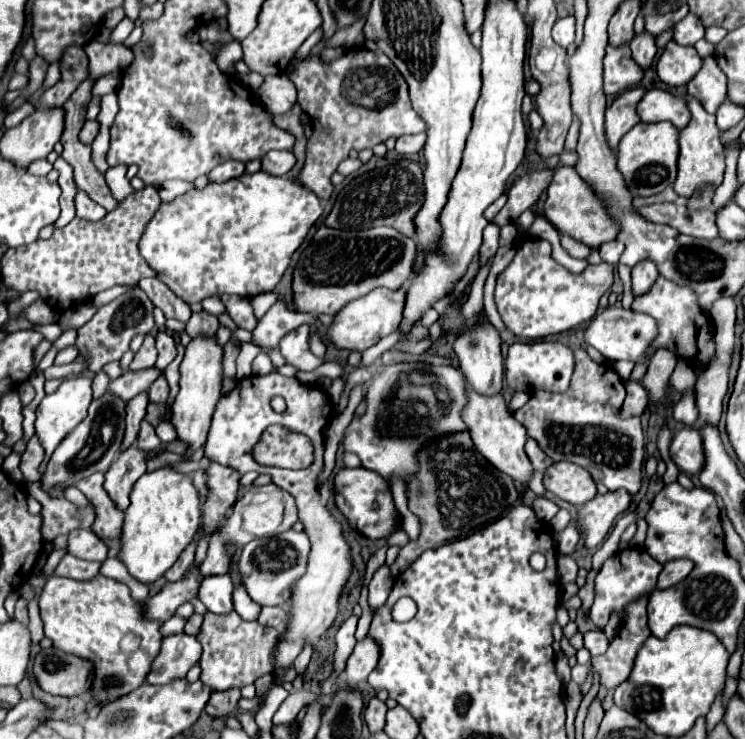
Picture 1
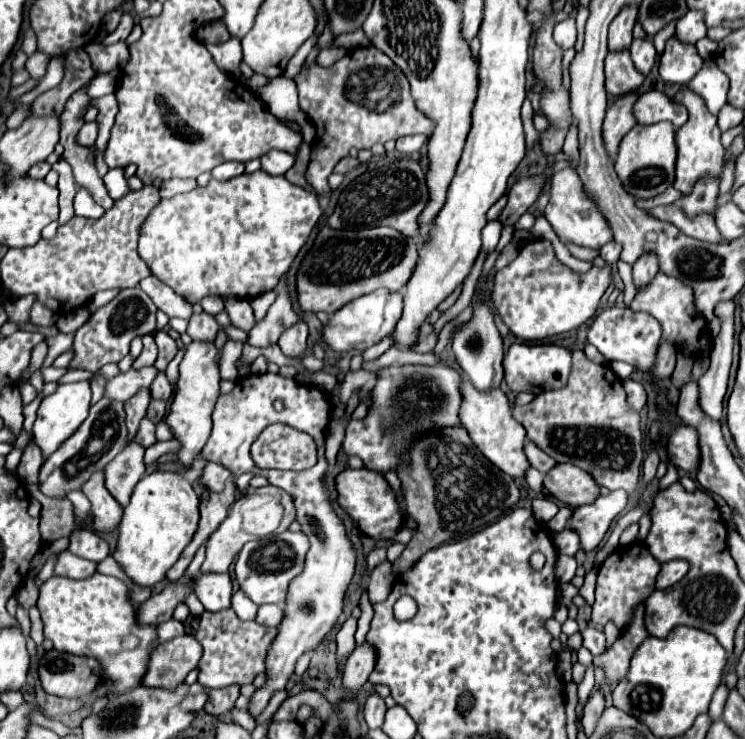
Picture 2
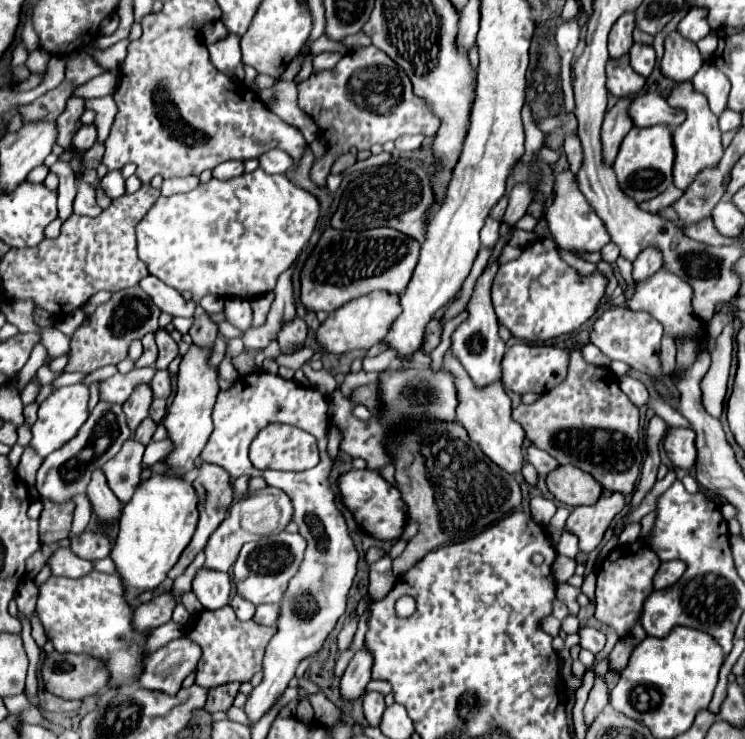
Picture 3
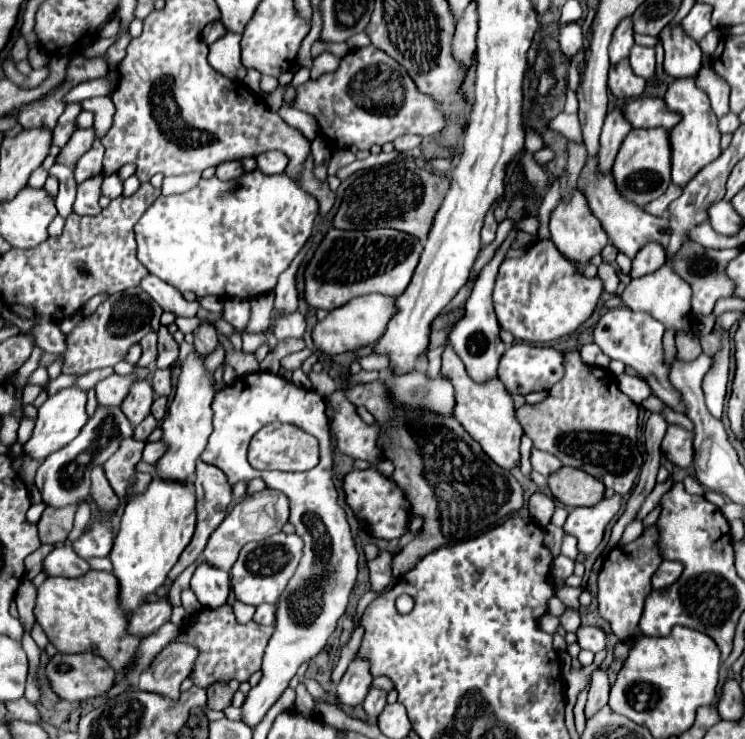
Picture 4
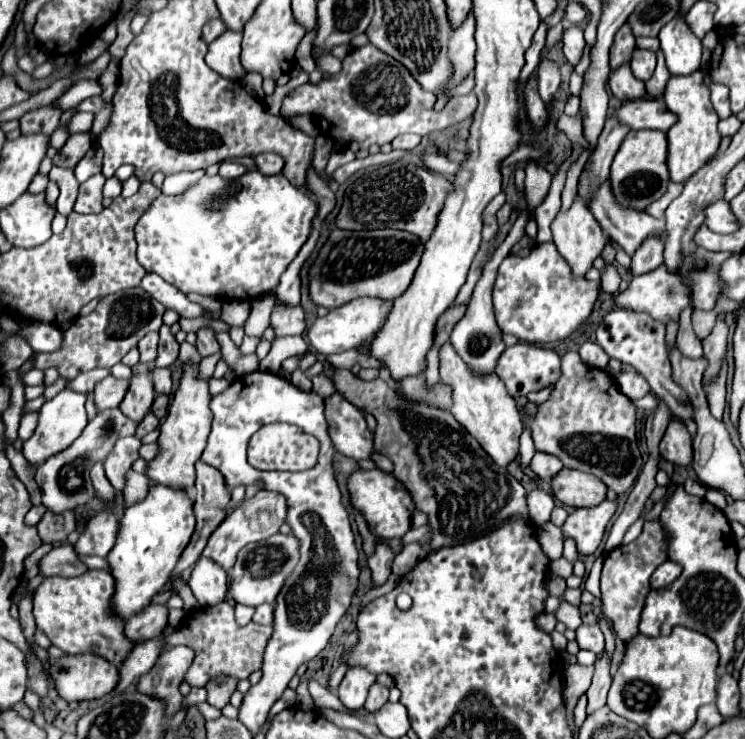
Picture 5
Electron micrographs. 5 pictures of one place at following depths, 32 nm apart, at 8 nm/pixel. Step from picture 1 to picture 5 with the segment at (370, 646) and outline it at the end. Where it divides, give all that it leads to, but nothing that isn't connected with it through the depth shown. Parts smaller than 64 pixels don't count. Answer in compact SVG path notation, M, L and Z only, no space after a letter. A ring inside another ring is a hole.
M350 668L338 686L338 698L350 712L358 712L366 704L368 688L376 682L376 676L364 668Z

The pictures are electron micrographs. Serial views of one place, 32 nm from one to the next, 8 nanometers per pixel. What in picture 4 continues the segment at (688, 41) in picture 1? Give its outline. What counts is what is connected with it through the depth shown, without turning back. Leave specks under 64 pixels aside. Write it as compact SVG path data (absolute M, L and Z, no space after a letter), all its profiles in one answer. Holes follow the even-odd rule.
M696 2L694 8L688 12L688 16L682 20L682 26L692 38L702 40L712 30L710 18L712 18L712 6L704 2Z

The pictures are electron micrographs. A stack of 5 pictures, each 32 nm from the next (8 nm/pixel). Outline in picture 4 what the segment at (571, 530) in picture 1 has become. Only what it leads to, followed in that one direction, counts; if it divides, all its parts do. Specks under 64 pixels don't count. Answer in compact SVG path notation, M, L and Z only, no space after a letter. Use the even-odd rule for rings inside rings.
M564 536L564 542L562 542L562 554L568 556L570 560L576 560L576 556L578 556L578 548L576 548L576 540L574 540L574 536Z

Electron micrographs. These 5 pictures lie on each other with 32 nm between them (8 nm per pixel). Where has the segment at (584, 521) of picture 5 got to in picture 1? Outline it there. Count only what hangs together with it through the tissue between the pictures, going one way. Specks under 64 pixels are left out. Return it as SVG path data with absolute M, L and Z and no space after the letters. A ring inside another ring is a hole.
M614 490L604 496L596 496L594 500L578 508L576 528L584 532L584 546L596 548L612 528L612 522L628 506L630 506L630 494L626 490Z

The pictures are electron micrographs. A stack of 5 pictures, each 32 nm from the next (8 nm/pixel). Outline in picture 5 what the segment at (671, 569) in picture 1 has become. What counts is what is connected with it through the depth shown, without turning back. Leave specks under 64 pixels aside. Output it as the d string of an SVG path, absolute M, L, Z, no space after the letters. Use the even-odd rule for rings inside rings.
M668 560L668 562L664 562L660 568L656 568L656 572L654 572L652 578L650 578L650 586L652 586L654 590L666 588L666 586L670 586L670 584L680 576L680 572L682 572L682 566L676 564L676 562L672 562L672 560Z

